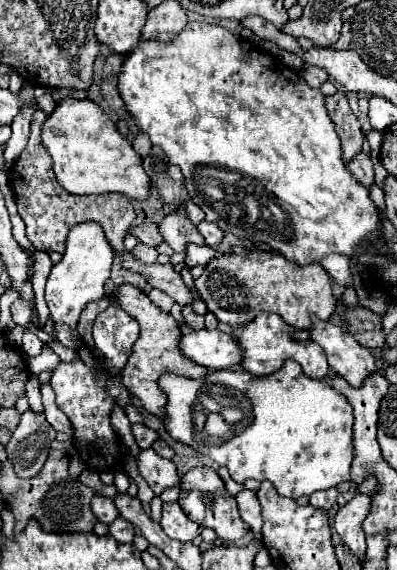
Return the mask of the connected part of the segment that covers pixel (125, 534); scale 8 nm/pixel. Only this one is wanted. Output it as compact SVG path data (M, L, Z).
M121 516L115 518L115 522L109 526L109 534L117 540L117 542L131 542L133 536L135 536L135 530L133 530L133 524L123 520Z

